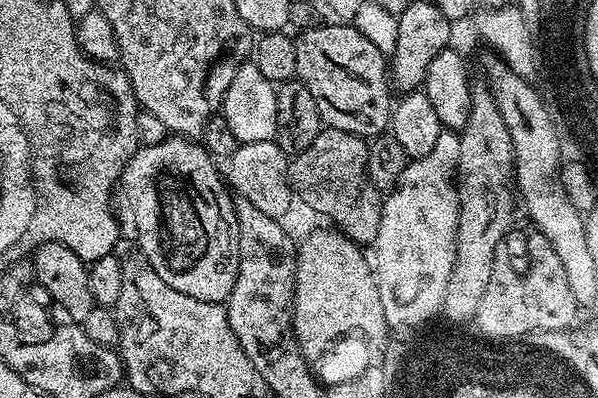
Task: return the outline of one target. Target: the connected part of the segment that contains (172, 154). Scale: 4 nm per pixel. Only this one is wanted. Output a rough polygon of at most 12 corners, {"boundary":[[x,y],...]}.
{"boundary":[[202,142],[128,158],[142,258],[177,293],[226,304],[235,199]]}

